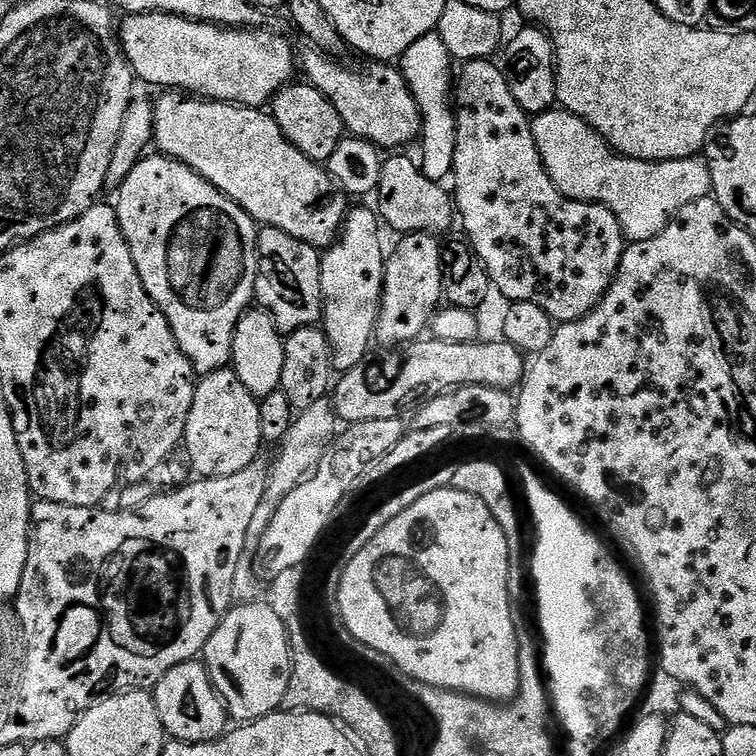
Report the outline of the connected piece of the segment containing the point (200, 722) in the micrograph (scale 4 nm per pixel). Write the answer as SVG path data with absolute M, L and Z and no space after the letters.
M187 660L167 672L156 683L154 699L164 731L173 740L185 740L191 744L216 740L229 727L228 709L224 707L224 701L217 694L203 663L196 660Z

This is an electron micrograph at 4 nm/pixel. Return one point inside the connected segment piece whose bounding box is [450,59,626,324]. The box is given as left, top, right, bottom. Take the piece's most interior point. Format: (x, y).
(538, 246)

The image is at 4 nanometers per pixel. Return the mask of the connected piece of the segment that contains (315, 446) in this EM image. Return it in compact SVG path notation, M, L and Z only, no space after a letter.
M325 398L314 402L314 406L303 409L293 419L290 430L284 435L284 439L278 445L280 453L276 456L276 461L271 461L268 470L268 485L266 492L262 494L262 502L258 505L258 511L254 513L254 518L250 521L250 530L248 531L249 541L259 541L261 534L270 524L270 518L274 516L274 510L294 490L301 482L308 479L316 468L322 462L324 452L332 443L335 442L338 435L338 417L332 407L331 399Z

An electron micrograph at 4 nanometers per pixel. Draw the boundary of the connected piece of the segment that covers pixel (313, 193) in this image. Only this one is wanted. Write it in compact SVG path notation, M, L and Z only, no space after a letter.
M168 90L164 97L155 101L154 144L163 155L173 156L190 166L202 178L206 178L218 191L226 194L251 216L257 225L265 228L277 228L290 238L298 238L318 250L332 247L348 215L350 200L338 190L331 176L317 161L306 158L282 134L278 122L267 112L259 108L244 108L241 104L223 104L221 100L193 98L179 90Z

